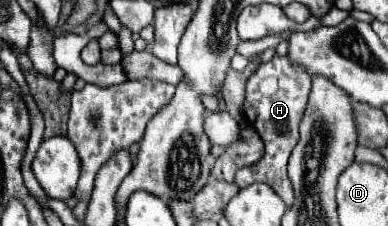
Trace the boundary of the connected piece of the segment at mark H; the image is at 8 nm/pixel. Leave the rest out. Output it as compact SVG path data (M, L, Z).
M274 56L270 62L262 64L246 82L246 98L244 98L244 116L246 120L254 126L254 130L260 134L264 146L266 146L266 154L262 156L262 160L258 160L252 166L240 168L236 172L234 182L240 188L246 188L254 182L264 182L268 186L272 186L276 190L276 194L284 200L284 204L290 208L294 202L294 190L286 172L286 164L290 158L290 152L294 150L294 146L298 144L298 124L304 116L306 104L308 104L308 96L310 96L310 76L306 74L306 70L296 68L290 64L288 56Z

